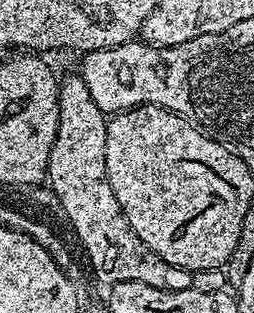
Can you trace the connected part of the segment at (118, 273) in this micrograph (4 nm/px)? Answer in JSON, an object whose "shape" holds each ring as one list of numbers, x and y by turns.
{"shape":[[72,73,65,79,63,76,59,85,58,129,50,149,46,183,62,203,67,226,72,227,88,254,87,266,90,271,92,266,91,274,96,274,104,285,142,281,142,285,154,285,154,289,191,287,192,272,178,265,170,265,170,261,162,261,158,253,142,242,138,233,130,229,130,221,126,221,122,205,118,205,114,189,110,189,110,181,106,177,106,129,109,116,98,109,94,97,90,97,90,89,86,89,86,81,82,81,79,74]]}

